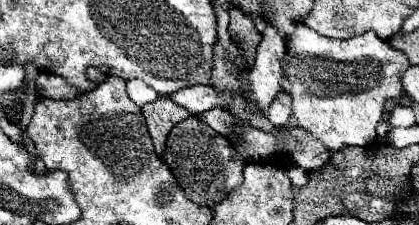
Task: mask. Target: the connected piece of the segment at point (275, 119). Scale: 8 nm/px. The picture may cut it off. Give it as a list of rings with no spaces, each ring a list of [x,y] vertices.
[[[279,91],[277,97],[273,99],[273,103],[269,105],[267,113],[271,123],[277,123],[277,125],[287,125],[289,123],[289,117],[291,117],[291,97],[285,93],[285,91]]]

